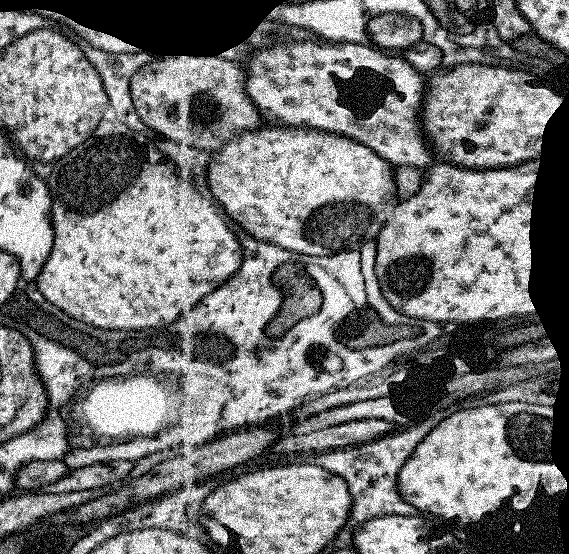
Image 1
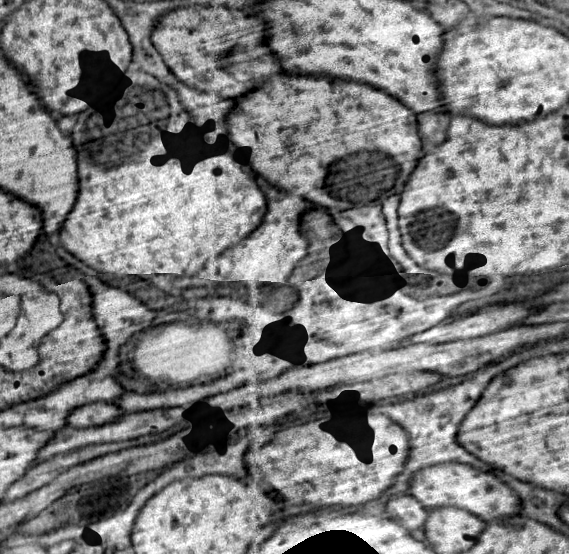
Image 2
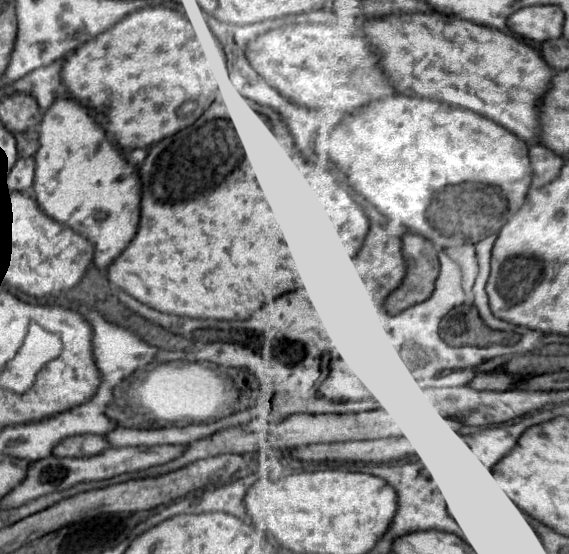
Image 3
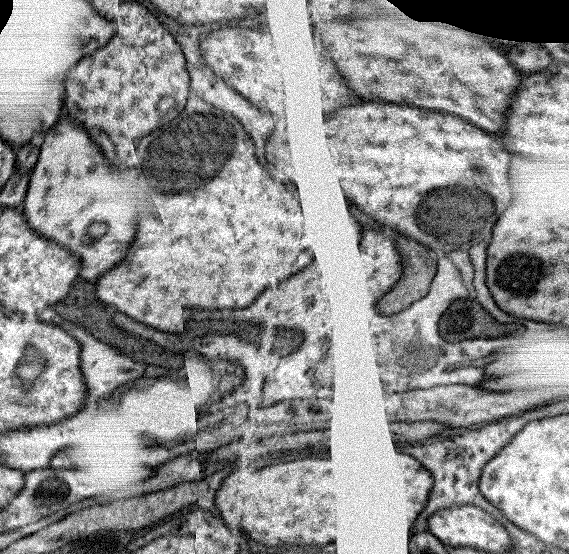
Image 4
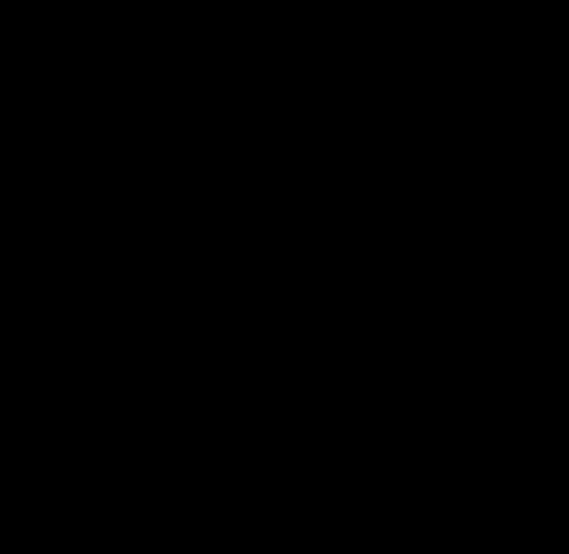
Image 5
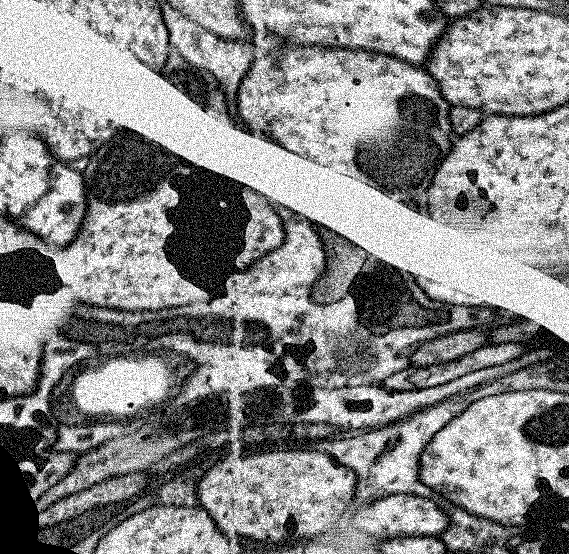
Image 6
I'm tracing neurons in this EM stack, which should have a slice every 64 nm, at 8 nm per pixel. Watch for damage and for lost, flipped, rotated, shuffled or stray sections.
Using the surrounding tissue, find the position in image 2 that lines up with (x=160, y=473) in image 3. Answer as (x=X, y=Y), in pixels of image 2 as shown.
(x=155, y=439)

